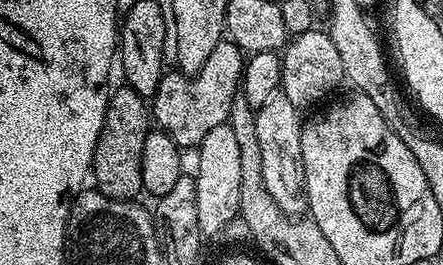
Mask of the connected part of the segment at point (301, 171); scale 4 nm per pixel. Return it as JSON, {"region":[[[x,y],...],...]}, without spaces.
{"region":[[[283,92],[273,95],[269,103],[265,103],[260,109],[255,110],[257,119],[257,144],[261,146],[261,179],[265,183],[265,191],[273,195],[273,203],[281,207],[283,213],[299,215],[307,209],[307,184],[305,183],[305,167],[301,159],[301,131],[303,130],[303,121],[301,120],[301,111],[285,99]]]}

